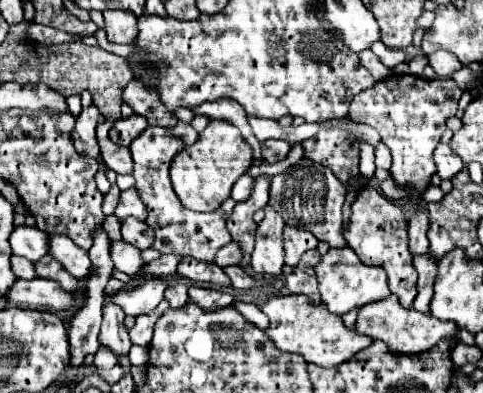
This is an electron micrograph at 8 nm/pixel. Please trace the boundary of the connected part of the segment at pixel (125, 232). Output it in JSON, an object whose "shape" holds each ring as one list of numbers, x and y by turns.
{"shape":[[136,218,122,220,122,238,124,238,124,242,136,246,138,250,146,250,154,242,152,228,146,222,140,222]]}

